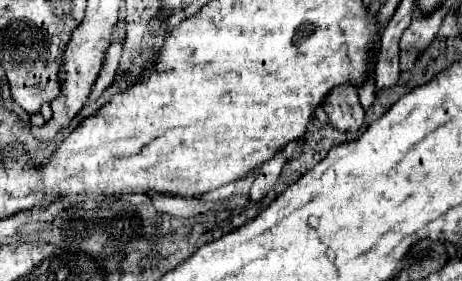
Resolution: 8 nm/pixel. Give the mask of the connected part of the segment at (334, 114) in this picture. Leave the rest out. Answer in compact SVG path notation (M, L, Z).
M353 84L335 86L323 100L323 110L327 112L331 124L339 130L357 132L363 124L363 106L359 104L357 88Z

